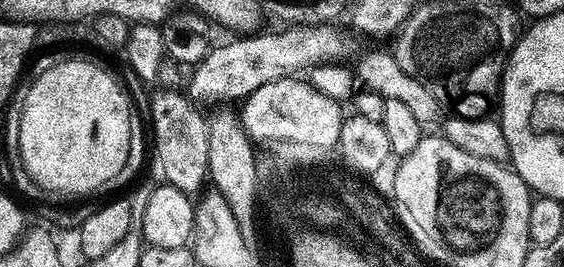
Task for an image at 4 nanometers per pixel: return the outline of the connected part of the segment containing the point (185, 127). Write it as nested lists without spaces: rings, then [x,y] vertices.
[[[172,90],[156,92],[150,102],[152,122],[152,150],[156,152],[165,183],[176,186],[182,192],[191,194],[208,178],[209,166],[209,123],[207,117],[191,103],[185,94]]]

